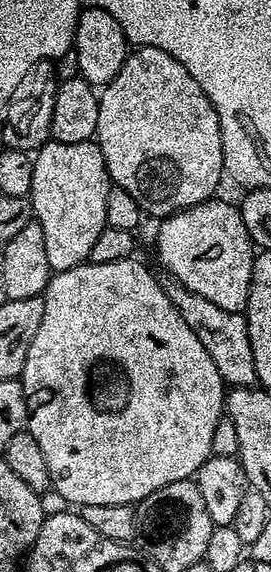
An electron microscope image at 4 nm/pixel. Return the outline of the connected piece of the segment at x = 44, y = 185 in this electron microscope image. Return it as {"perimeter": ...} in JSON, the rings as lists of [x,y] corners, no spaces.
{"perimeter":[[[48,140],[33,157],[33,182],[29,197],[33,203],[33,216],[43,227],[43,247],[47,247],[47,263],[53,273],[62,273],[76,265],[88,262],[91,247],[99,239],[99,231],[106,227],[107,191],[111,182],[103,151],[96,140],[83,143],[59,143]]]}

